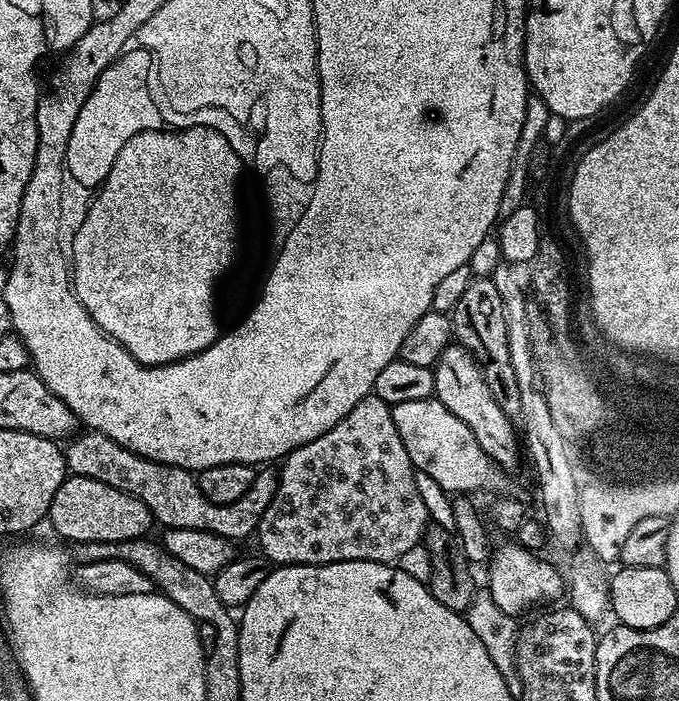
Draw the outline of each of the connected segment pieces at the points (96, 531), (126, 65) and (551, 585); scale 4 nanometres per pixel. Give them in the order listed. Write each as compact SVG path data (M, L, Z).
M69 475L58 486L58 494L54 494L54 502L50 502L50 510L47 519L52 520L52 528L67 542L81 544L89 540L90 542L110 542L117 544L123 540L138 540L149 535L148 527L153 527L152 515L146 506L138 498L126 494L122 490L114 490L106 482L98 482L94 478L82 478L81 476Z
M132 48L130 51L134 54L126 55L126 58L117 57L101 74L90 98L86 98L86 106L78 110L78 122L74 122L74 130L70 134L64 166L66 172L76 172L76 177L84 180L84 184L96 184L96 180L100 180L100 176L108 172L108 164L114 166L116 160L112 156L112 150L114 146L117 150L122 150L121 144L118 144L122 136L128 140L130 132L139 132L156 124L156 112L144 110L144 106L148 104L140 92L140 82L146 70L148 56L144 54L144 48Z
M504 544L493 547L492 555L486 565L488 571L487 595L498 602L498 607L506 614L514 618L520 618L527 608L532 608L535 604L548 606L559 596L563 597L566 592L566 580L552 564L547 564L544 560L539 560L528 548L519 548L516 544Z

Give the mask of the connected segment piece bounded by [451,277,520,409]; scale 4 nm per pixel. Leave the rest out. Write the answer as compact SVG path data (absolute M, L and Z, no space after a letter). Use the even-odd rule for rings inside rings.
M475 277L452 313L453 335L463 348L482 358L485 382L499 408L520 408L519 392L509 352L502 300L491 277Z

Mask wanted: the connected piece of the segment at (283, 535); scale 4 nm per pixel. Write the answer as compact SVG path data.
M374 394L367 396L365 400L358 402L358 406L354 406L354 410L350 410L350 414L346 414L346 418L342 418L342 422L338 422L338 426L326 430L326 434L322 434L322 438L314 438L314 442L306 442L306 446L298 446L289 456L284 457L279 465L276 478L278 488L274 490L274 498L270 498L270 506L266 506L266 514L262 514L260 524L254 533L255 539L260 539L261 549L259 548L259 551L265 560L276 566L333 564L343 560L365 560L379 564L399 562L402 554L406 554L406 550L410 550L410 546L421 543L424 529L430 523L426 502L422 502L422 494L418 494L416 489L416 473L417 470L413 467L410 456L406 452L406 446L403 445L398 428L394 424L391 407Z

